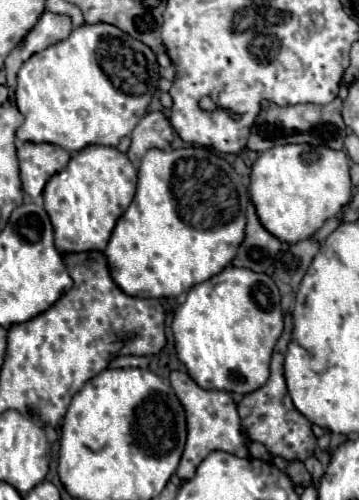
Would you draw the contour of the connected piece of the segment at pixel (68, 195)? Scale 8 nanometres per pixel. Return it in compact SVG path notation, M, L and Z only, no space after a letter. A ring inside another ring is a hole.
M85 147L77 151L69 165L67 175L55 173L45 189L45 211L55 229L55 247L59 253L79 251L105 251L117 219L129 207L137 185L137 169L125 153L115 147Z

